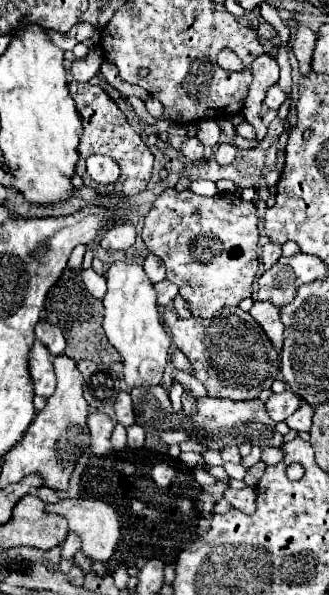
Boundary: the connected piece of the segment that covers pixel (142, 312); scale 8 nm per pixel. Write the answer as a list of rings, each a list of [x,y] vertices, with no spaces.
[[[118,260],[108,272],[108,292],[104,296],[104,332],[110,344],[120,352],[124,362],[124,380],[130,388],[134,386],[154,386],[162,382],[164,368],[168,364],[168,348],[172,344],[172,336],[162,322],[162,314],[158,310],[158,292],[154,282],[146,276],[142,264],[136,260]]]

